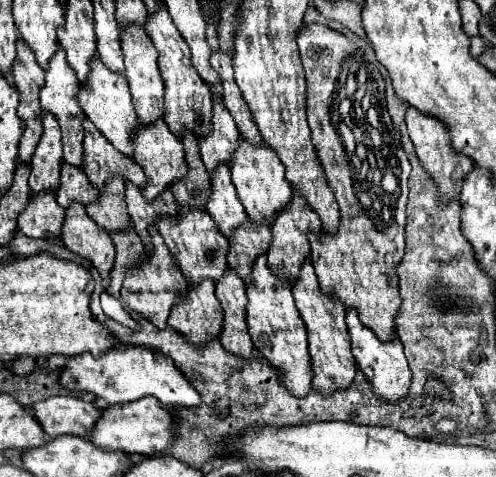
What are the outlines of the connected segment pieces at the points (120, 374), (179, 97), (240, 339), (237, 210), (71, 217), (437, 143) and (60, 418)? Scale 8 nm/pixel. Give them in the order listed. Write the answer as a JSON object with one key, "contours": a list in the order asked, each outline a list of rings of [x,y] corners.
{"contours":[[[[115,347],[107,355],[95,359],[93,355],[77,355],[71,357],[69,363],[65,365],[61,373],[61,385],[67,389],[79,389],[79,391],[89,391],[107,401],[109,405],[119,405],[119,403],[131,403],[141,397],[153,395],[157,397],[163,405],[167,407],[195,407],[203,403],[199,391],[191,387],[187,377],[175,367],[175,363],[165,357],[163,353],[157,353],[149,347]]],[[[159,3],[157,9],[147,15],[145,31],[159,53],[157,65],[159,65],[159,71],[161,71],[161,77],[165,83],[165,123],[177,135],[181,135],[183,129],[191,129],[195,135],[203,135],[211,127],[209,125],[209,121],[211,121],[211,91],[203,83],[201,75],[195,71],[195,67],[191,63],[191,51],[189,51],[185,39],[179,35],[177,27],[173,25],[173,21],[167,13],[167,7],[163,3]]],[[[233,267],[223,273],[219,281],[215,281],[215,295],[223,307],[223,327],[219,333],[221,345],[241,357],[251,355],[251,337],[247,335],[247,325],[245,325],[245,283],[239,279],[239,275],[233,271]]],[[[219,163],[209,175],[211,179],[211,197],[207,203],[207,213],[215,219],[219,231],[229,237],[229,233],[247,221],[247,213],[237,197],[237,191],[231,183],[231,173],[227,163]]],[[[71,203],[65,211],[61,241],[73,253],[91,259],[93,267],[99,269],[101,277],[107,281],[107,273],[113,267],[115,247],[107,231],[103,231],[87,213],[81,203]]],[[[407,107],[405,123],[407,123],[407,129],[409,129],[409,135],[411,135],[411,141],[415,145],[419,161],[429,171],[429,175],[437,181],[439,191],[441,191],[441,199],[443,199],[443,203],[447,203],[449,199],[453,199],[455,195],[459,195],[461,183],[463,183],[465,175],[473,169],[473,161],[467,159],[467,155],[459,155],[459,151],[455,151],[451,147],[449,129],[437,117],[429,115],[429,113],[421,113],[415,107]]],[[[71,395],[49,397],[41,403],[35,403],[33,409],[37,421],[51,439],[59,435],[89,437],[101,417],[99,407]]]]}

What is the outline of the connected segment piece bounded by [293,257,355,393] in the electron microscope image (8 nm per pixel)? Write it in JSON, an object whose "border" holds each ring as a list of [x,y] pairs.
{"border":[[[307,257],[301,263],[301,271],[293,283],[293,297],[299,309],[299,315],[307,327],[313,389],[321,393],[331,393],[335,389],[349,387],[355,377],[355,357],[351,355],[351,341],[349,341],[347,325],[345,325],[345,305],[341,305],[339,299],[335,299],[335,295],[327,295],[321,291],[319,281],[313,273],[311,257]]]}

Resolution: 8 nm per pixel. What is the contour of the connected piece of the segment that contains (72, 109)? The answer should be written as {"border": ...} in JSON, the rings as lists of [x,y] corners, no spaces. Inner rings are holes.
{"border":[[[57,45],[55,55],[49,59],[47,71],[45,71],[45,85],[41,89],[41,107],[49,113],[53,113],[59,121],[59,127],[63,131],[63,159],[75,167],[83,165],[83,109],[79,107],[77,99],[75,99],[75,91],[79,89],[77,83],[77,75],[73,71],[73,67],[67,63],[65,51],[63,47]]]}

